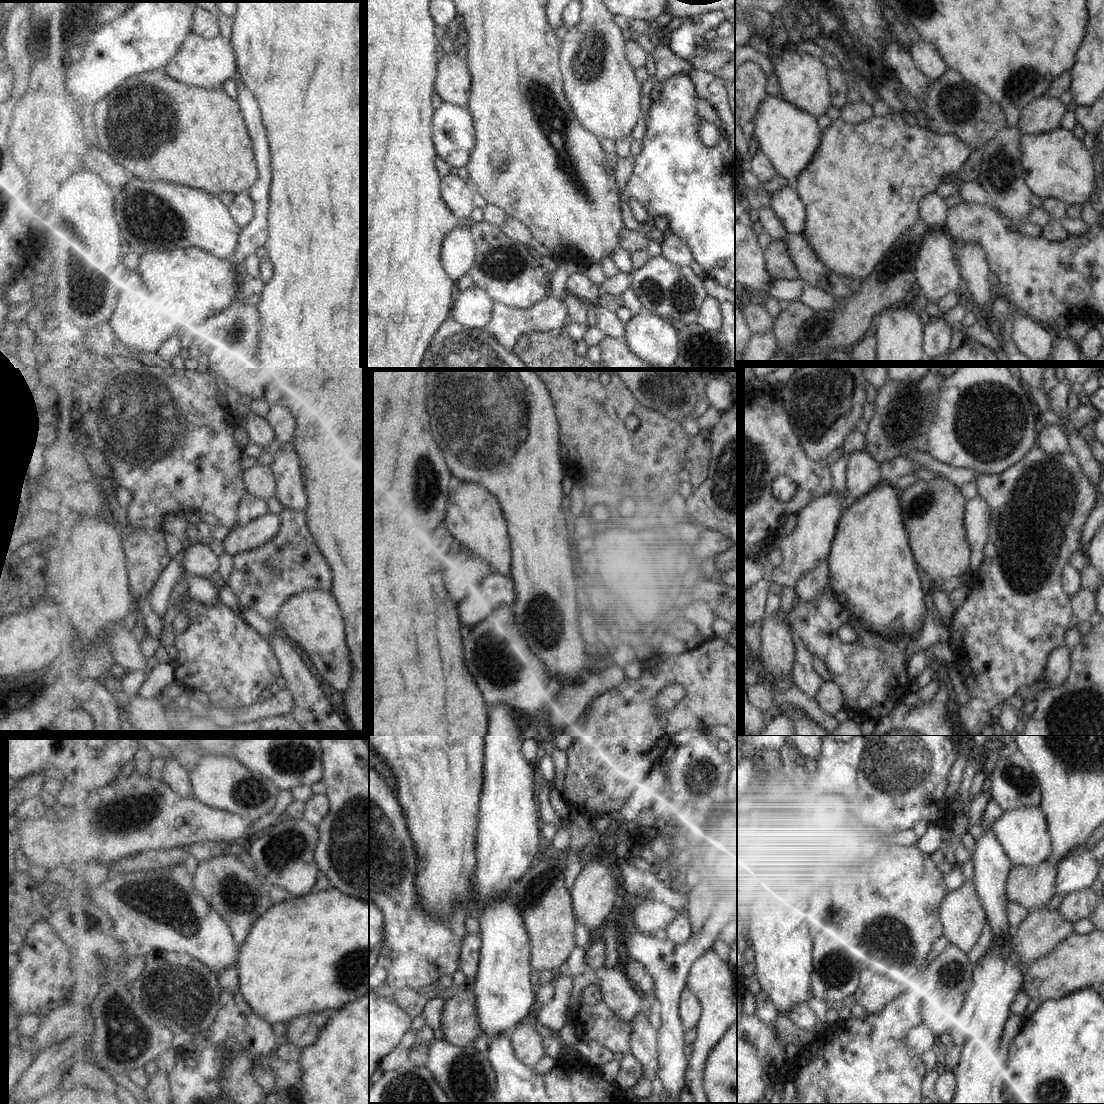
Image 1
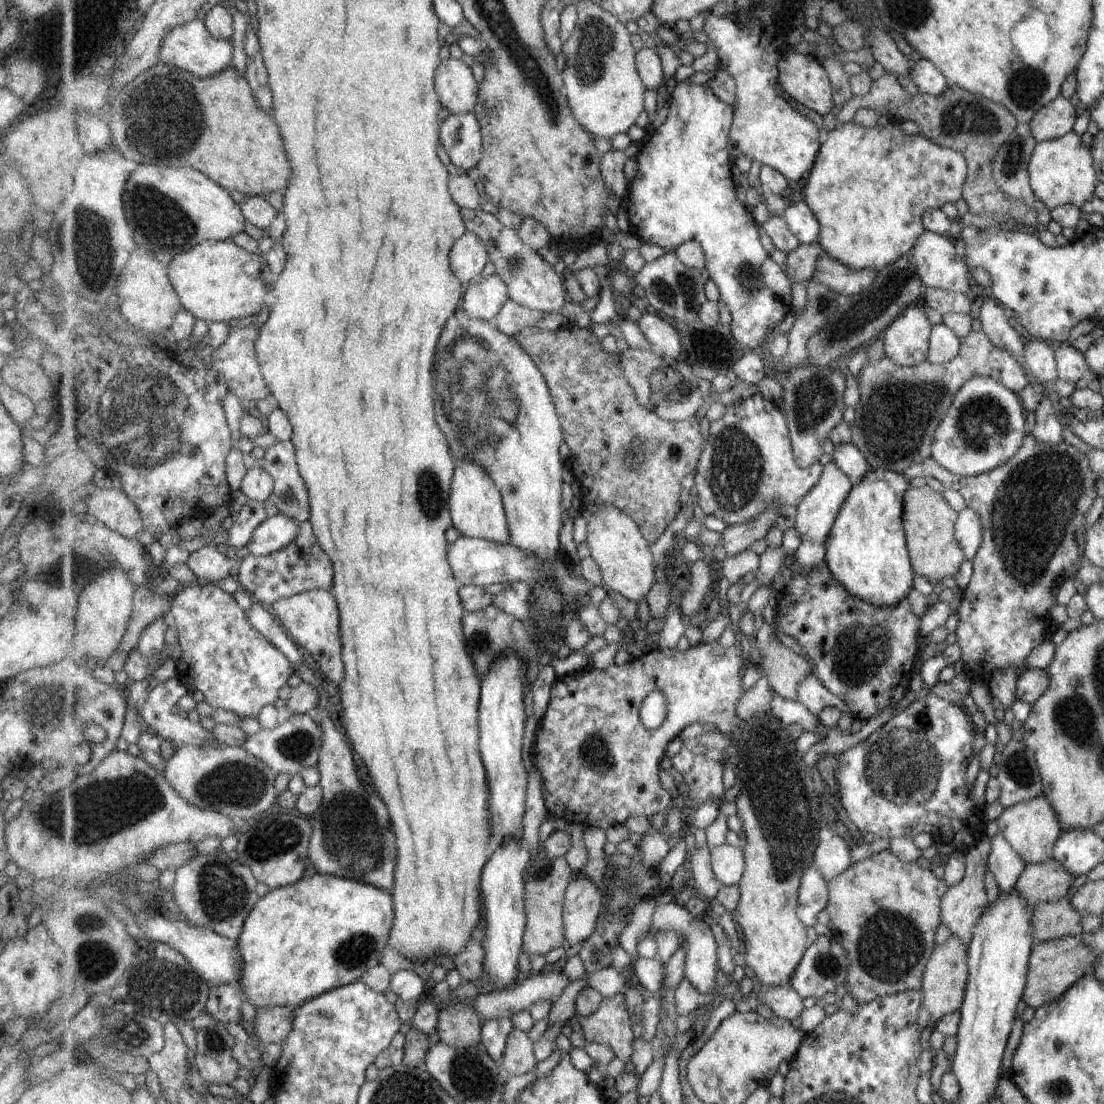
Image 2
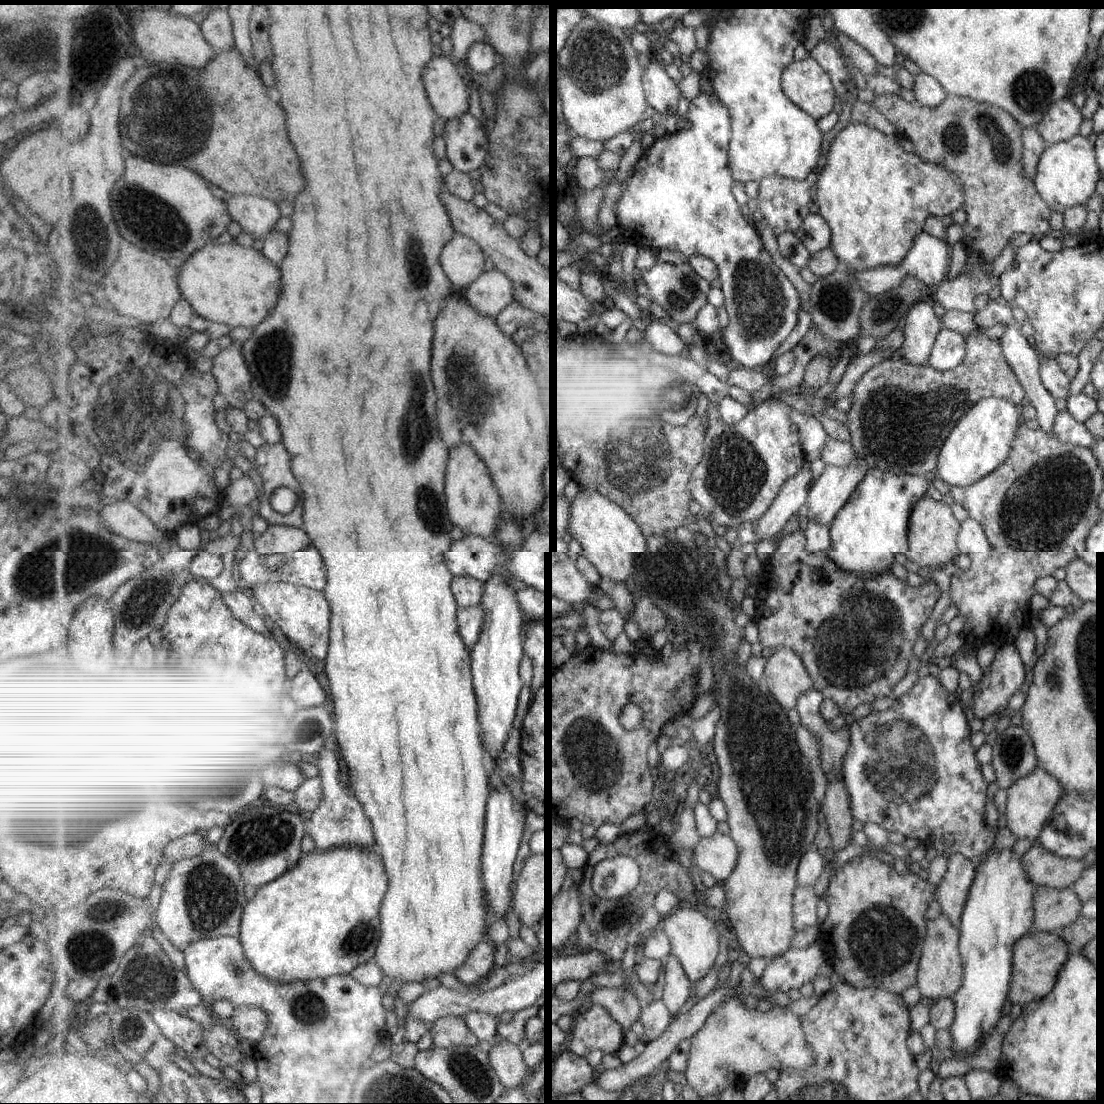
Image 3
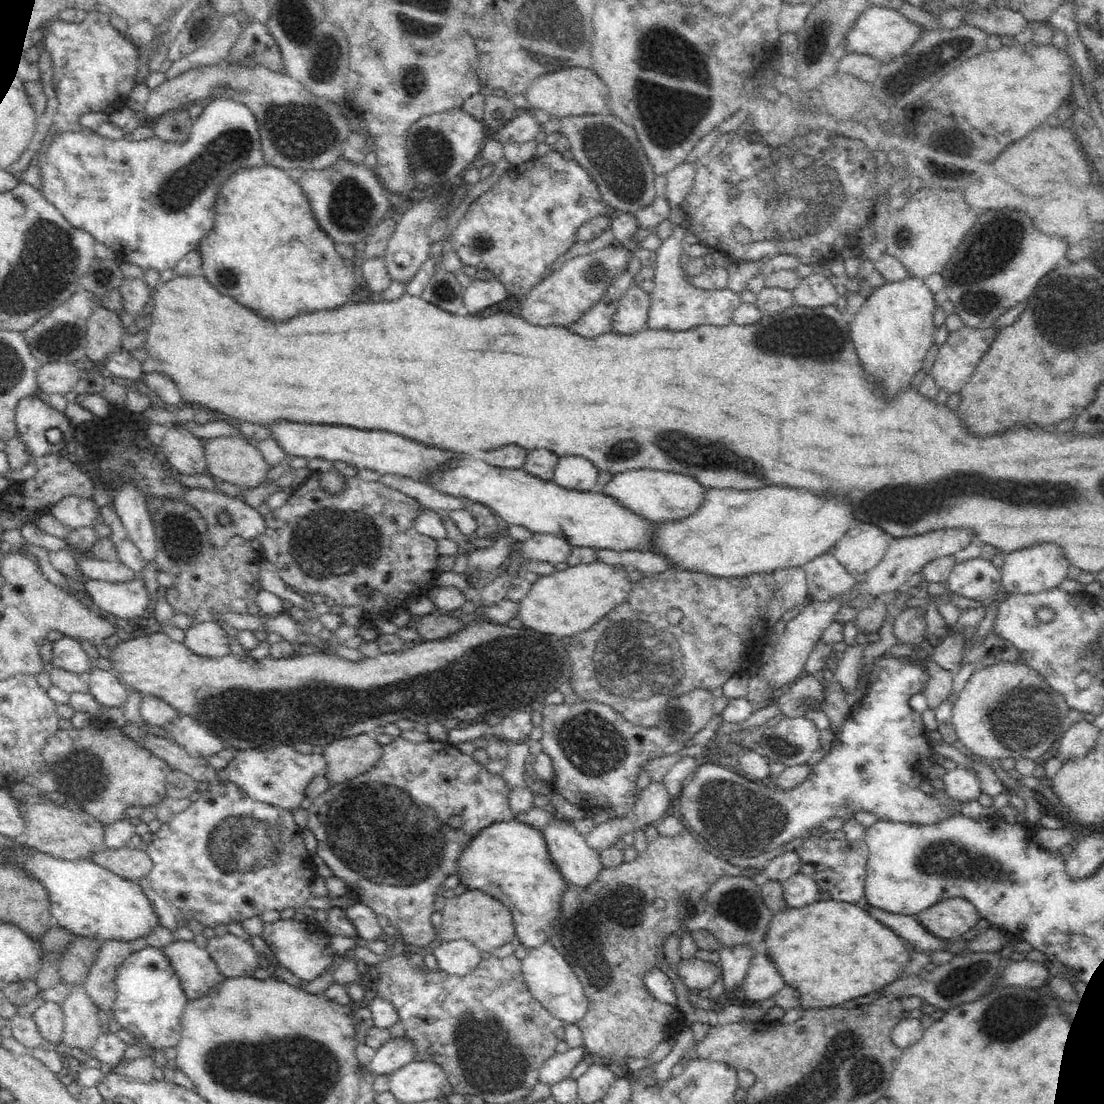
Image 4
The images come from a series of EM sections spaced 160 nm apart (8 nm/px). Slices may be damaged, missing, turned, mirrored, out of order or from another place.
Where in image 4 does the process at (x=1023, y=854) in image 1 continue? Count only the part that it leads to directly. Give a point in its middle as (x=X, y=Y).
(x=199, y=975)

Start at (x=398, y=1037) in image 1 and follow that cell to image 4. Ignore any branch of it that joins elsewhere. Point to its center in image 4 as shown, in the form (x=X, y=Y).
(x=152, y=203)

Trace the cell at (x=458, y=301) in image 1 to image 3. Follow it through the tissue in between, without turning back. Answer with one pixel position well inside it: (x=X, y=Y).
(x=493, y=291)

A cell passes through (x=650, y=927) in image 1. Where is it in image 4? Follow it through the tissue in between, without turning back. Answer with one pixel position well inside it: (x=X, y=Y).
(x=130, y=600)

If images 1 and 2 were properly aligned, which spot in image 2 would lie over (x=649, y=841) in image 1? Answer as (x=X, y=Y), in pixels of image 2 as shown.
(x=644, y=840)

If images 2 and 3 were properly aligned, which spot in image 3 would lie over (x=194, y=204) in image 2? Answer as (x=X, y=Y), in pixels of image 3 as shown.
(x=190, y=208)

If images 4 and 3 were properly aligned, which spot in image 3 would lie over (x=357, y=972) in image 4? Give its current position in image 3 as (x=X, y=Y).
(x=1000, y=624)

